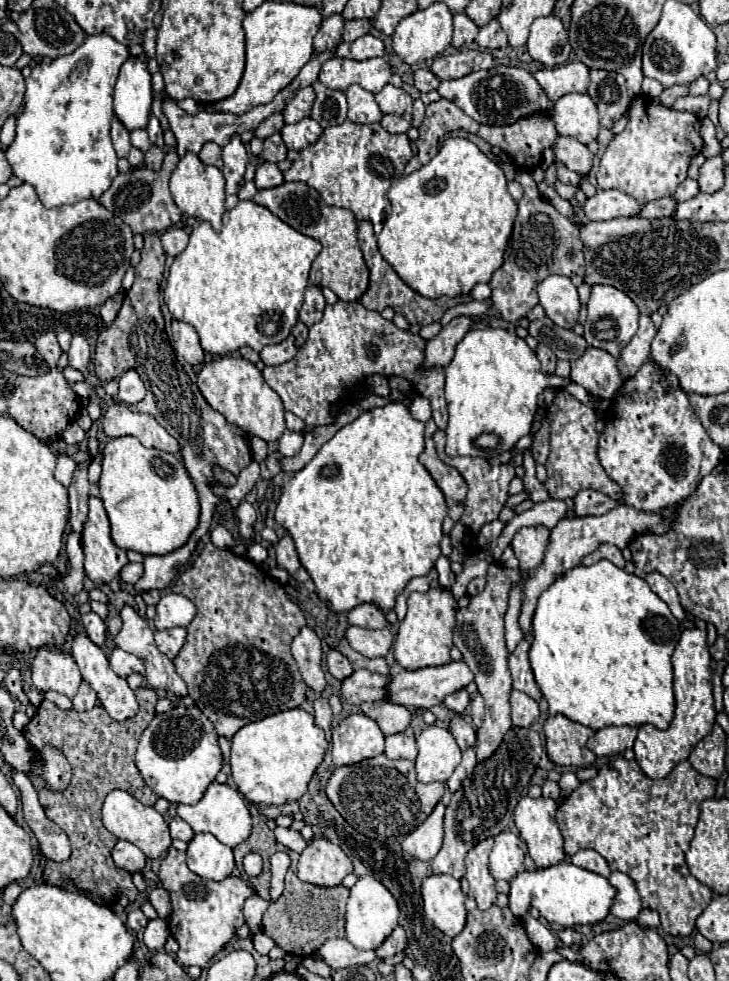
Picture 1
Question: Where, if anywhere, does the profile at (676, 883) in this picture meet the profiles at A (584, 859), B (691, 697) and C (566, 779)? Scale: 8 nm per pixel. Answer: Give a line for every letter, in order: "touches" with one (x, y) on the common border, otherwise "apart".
A: touches (596, 852)
B: touches (657, 778)
C: touches (569, 794)

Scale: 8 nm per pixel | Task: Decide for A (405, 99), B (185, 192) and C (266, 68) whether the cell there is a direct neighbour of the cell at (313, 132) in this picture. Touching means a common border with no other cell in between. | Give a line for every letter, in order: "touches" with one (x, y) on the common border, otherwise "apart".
A: apart
B: apart
C: apart

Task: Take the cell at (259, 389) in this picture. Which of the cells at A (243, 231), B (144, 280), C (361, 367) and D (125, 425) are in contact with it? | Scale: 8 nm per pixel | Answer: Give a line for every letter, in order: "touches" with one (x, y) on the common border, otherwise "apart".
A: touches (224, 355)
B: touches (220, 412)
C: touches (273, 390)
D: apart

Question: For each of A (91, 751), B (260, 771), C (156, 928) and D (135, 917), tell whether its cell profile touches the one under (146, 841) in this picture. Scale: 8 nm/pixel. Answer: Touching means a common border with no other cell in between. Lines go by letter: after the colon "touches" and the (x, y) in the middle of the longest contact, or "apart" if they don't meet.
A: touches (103, 802)
B: apart
C: apart
D: apart

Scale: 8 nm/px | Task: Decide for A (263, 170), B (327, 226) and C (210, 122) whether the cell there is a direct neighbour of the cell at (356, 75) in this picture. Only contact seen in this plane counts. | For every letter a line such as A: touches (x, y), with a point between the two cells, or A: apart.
A: apart
B: apart
C: touches (322, 65)

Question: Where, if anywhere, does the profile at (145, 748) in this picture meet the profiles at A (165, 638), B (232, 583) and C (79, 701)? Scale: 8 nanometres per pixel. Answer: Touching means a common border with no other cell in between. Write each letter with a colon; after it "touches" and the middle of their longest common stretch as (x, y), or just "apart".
A: apart
B: touches (207, 717)
C: apart

